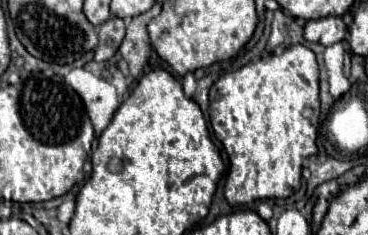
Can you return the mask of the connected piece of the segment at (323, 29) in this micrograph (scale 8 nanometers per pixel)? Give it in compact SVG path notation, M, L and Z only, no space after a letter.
M325 17L317 21L307 21L305 23L305 33L303 37L311 43L321 43L321 45L333 45L343 41L347 35L347 29L341 21L341 17Z

